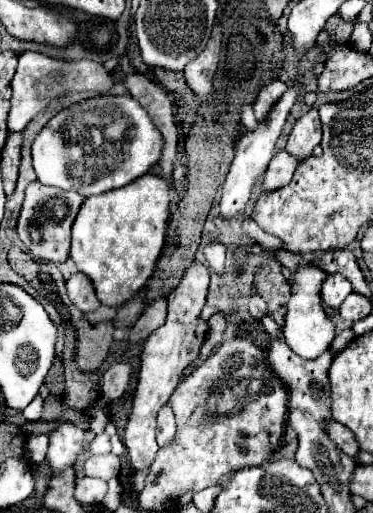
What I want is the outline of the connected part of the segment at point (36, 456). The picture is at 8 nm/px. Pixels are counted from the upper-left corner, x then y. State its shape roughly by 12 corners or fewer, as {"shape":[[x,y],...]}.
{"shape":[[47,434],[31,436],[25,458],[41,462],[47,452]]}

